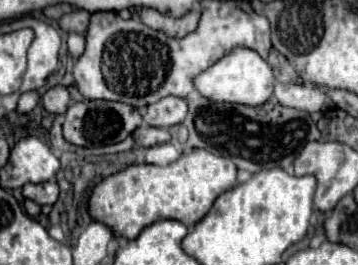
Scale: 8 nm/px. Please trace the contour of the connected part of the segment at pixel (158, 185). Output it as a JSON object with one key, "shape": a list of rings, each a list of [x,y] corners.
{"shape":[[[193,149],[187,155],[181,155],[177,161],[159,167],[159,165],[131,165],[115,175],[105,177],[95,189],[93,195],[89,199],[89,213],[95,221],[105,223],[111,231],[121,233],[127,239],[137,239],[139,233],[149,227],[151,223],[159,221],[159,219],[177,219],[183,225],[191,227],[197,221],[201,221],[207,211],[211,209],[213,201],[219,197],[219,193],[231,189],[237,185],[237,167],[233,161],[229,161],[227,157],[219,157],[213,155],[205,149]]]}

